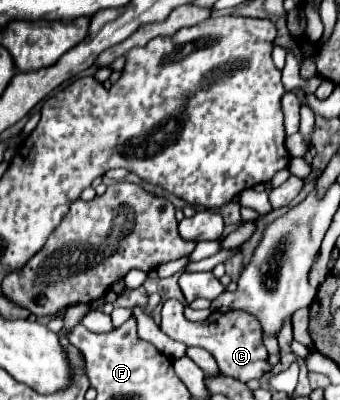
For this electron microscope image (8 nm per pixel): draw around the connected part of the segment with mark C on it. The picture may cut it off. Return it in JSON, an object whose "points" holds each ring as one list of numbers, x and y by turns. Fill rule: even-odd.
{"points":[[168,299,162,305,160,329,174,341,180,341,188,347,206,349,218,361,220,371,238,381,258,379,270,371,268,351,262,343,262,325,252,313,246,313,240,309,228,311,228,313,212,311,206,321,194,323,184,317,184,305,178,299]]}

